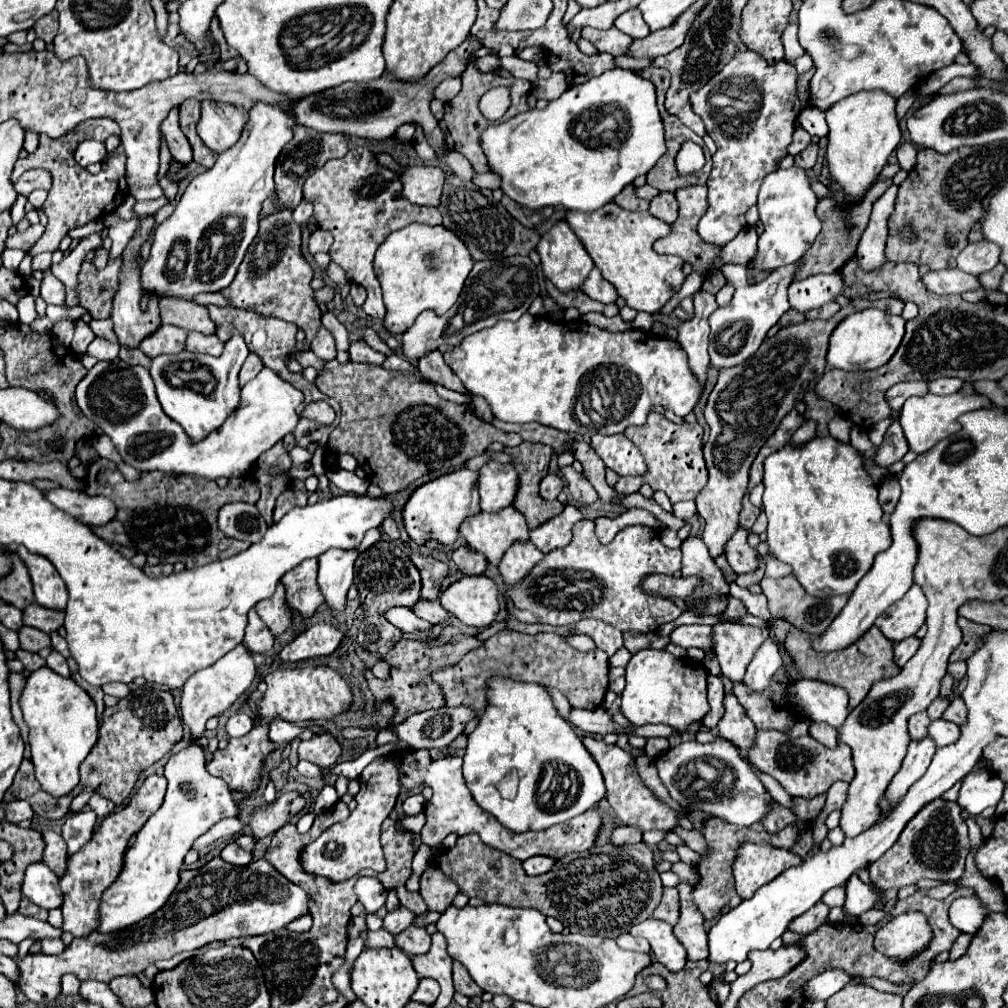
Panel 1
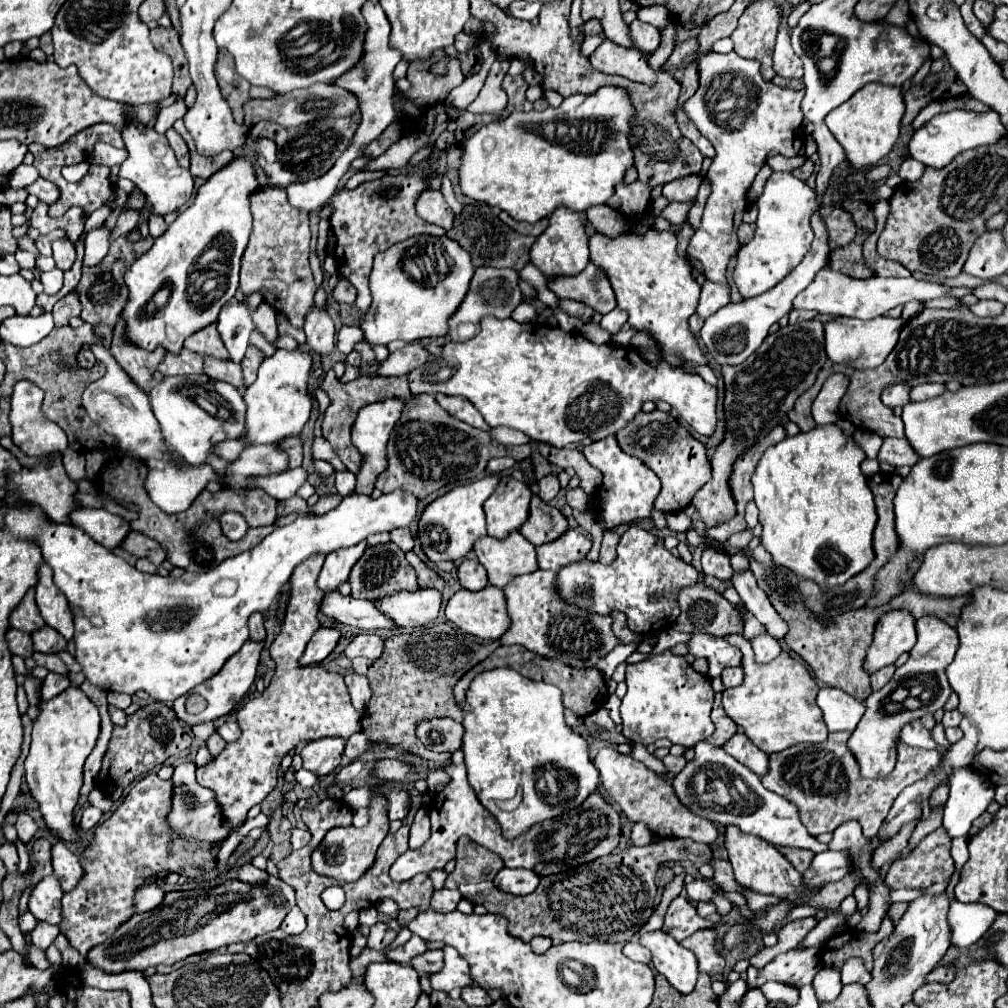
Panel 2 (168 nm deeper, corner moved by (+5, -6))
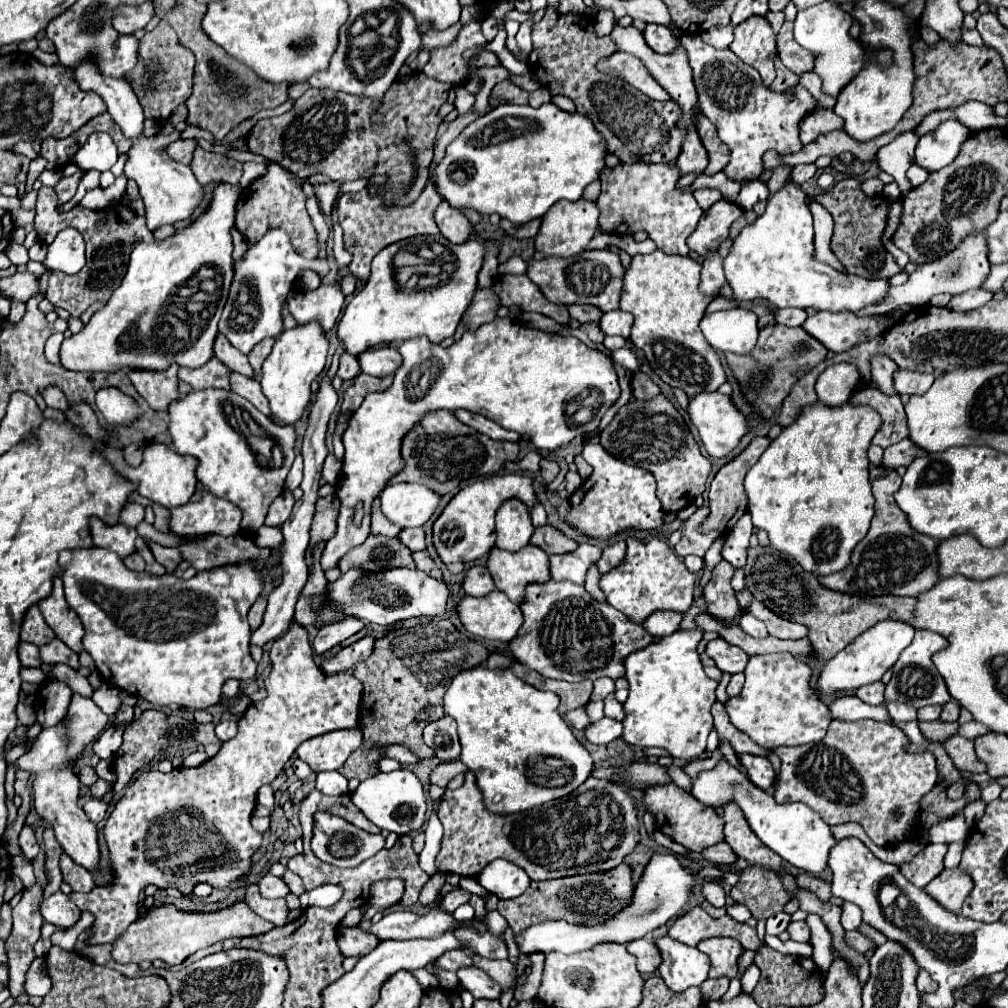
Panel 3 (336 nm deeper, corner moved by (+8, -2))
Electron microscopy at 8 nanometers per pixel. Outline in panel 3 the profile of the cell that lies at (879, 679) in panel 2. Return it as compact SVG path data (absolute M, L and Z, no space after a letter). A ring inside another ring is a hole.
M875 682L875 684L867 684L867 686L859 688L857 698L871 704L871 706L879 706L879 704L883 704L883 692L885 692L885 684Z

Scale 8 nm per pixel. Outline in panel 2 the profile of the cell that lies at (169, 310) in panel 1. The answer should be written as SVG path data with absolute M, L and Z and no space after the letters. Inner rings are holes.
M216 324L206 326L204 330L198 330L196 334L188 336L184 346L192 352L198 352L198 354L210 354L210 356L216 356L216 358L222 358L222 360L230 358L224 344L222 344L222 340L220 340Z

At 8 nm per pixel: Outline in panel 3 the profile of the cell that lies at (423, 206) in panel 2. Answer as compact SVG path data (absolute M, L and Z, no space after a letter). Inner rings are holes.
M441 202L437 206L435 222L437 222L441 234L453 244L463 244L465 240L469 240L469 236L473 232L473 224L465 218L465 214L451 208L447 202Z

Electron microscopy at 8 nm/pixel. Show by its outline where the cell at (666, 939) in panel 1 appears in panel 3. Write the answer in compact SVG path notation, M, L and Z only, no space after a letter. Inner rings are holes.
M669 936L655 940L655 944L663 956L663 964L659 966L661 978L673 992L699 986L709 978L709 958L697 948L689 948Z

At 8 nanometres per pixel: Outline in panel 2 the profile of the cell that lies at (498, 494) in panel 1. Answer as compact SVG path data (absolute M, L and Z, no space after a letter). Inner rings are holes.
M502 474L500 486L496 486L492 496L484 502L488 534L504 538L506 534L518 530L528 518L530 496L532 492L524 482L512 478L510 474Z

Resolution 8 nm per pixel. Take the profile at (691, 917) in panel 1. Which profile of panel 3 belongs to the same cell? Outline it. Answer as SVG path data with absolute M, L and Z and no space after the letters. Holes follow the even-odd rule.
M709 938L699 942L697 946L711 960L711 978L735 978L737 976L737 960L743 954L743 948L733 938Z

